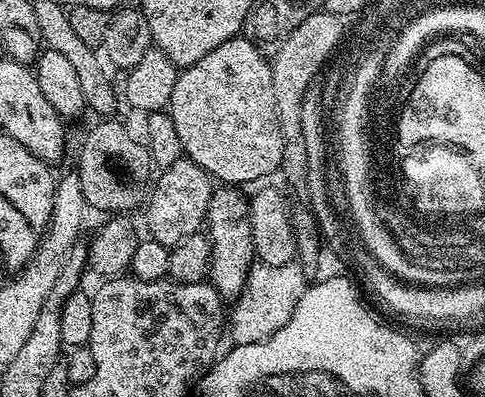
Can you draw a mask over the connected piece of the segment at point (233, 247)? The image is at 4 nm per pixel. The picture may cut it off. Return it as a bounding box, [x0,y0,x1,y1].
[207,188,255,300]

